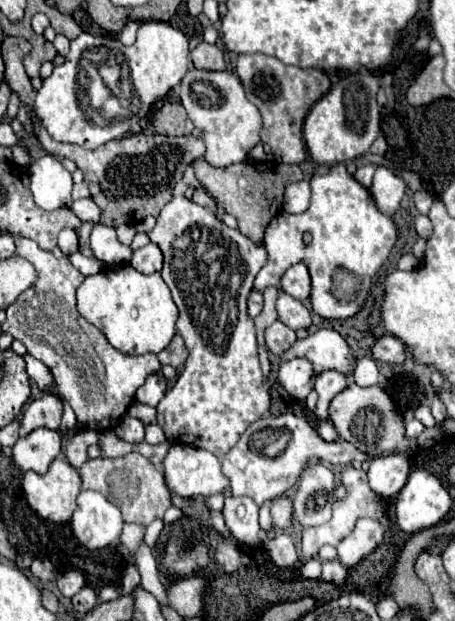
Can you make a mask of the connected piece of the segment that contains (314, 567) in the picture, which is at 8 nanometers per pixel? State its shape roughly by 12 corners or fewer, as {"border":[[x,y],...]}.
{"border":[[308,559],[300,571],[306,579],[320,579],[320,559]]}

